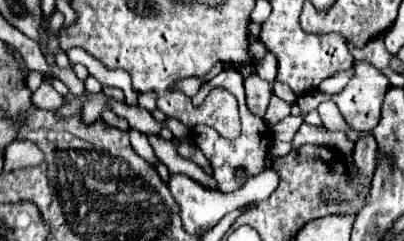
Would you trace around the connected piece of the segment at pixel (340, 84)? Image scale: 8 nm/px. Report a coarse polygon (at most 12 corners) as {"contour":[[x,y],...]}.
{"contour":[[342,71],[326,79],[318,91],[340,93],[352,77],[352,71]]}

